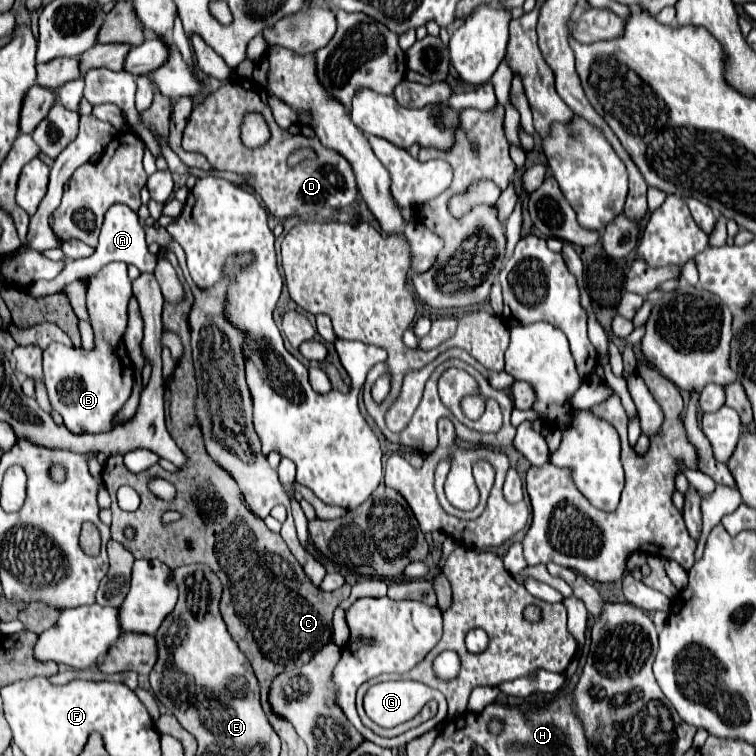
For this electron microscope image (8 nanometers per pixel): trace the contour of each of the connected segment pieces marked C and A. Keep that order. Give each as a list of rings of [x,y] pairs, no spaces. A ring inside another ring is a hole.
[[[170,246],[162,248],[156,274],[166,274],[166,282],[158,284],[166,294],[166,302],[172,304],[164,306],[162,320],[168,322],[168,326],[178,332],[174,334],[172,330],[166,328],[166,348],[170,348],[174,362],[182,358],[182,352],[186,348],[184,358],[178,362],[174,376],[166,384],[166,394],[164,394],[166,426],[170,436],[180,446],[180,450],[188,456],[188,466],[176,474],[166,472],[164,468],[158,466],[134,474],[128,468],[124,468],[122,456],[110,456],[104,464],[102,480],[112,496],[112,512],[114,512],[112,538],[124,544],[136,558],[158,558],[170,568],[202,562],[208,564],[220,576],[224,586],[222,606],[220,606],[222,618],[228,626],[228,632],[250,660],[260,682],[262,702],[266,704],[266,708],[270,708],[268,690],[274,676],[284,672],[288,664],[306,664],[326,642],[332,642],[332,612],[342,600],[350,596],[350,584],[334,592],[324,592],[322,588],[310,584],[310,578],[306,576],[302,564],[298,564],[298,560],[292,556],[282,536],[272,532],[264,524],[264,520],[258,518],[248,508],[238,484],[234,484],[234,478],[220,464],[214,464],[214,460],[210,460],[210,454],[202,444],[202,430],[198,428],[198,416],[194,412],[198,384],[190,352],[190,328],[188,328],[188,316],[194,304],[194,296],[188,290],[188,286],[184,286],[186,288],[186,300],[184,300],[184,288],[178,280],[178,276],[182,276],[182,270],[178,266],[174,252],[168,252],[166,258],[176,270],[166,262],[164,258],[166,250],[170,250]],[[150,476],[162,476],[168,482],[172,482],[178,490],[176,500],[162,502],[154,498],[146,488]],[[124,484],[132,486],[142,498],[142,504],[136,512],[124,512],[116,504],[116,490]],[[166,510],[178,510],[184,514],[184,518],[174,524],[162,524],[162,514]],[[128,526],[132,526],[134,530],[134,538],[126,538],[124,530]]]
[[[114,204],[108,212],[106,212],[106,220],[100,232],[100,242],[94,250],[92,256],[88,258],[78,258],[78,260],[68,260],[66,268],[62,270],[62,274],[58,278],[54,278],[54,282],[46,282],[46,280],[38,280],[34,282],[26,292],[30,296],[50,296],[54,292],[58,292],[60,288],[64,288],[66,284],[74,282],[74,280],[82,280],[82,278],[90,278],[94,276],[94,272],[98,272],[100,268],[104,268],[110,262],[124,262],[124,264],[132,264],[136,266],[140,272],[154,272],[156,266],[156,256],[148,252],[146,240],[144,240],[144,228],[138,220],[138,214],[134,210],[130,210],[124,204]]]

